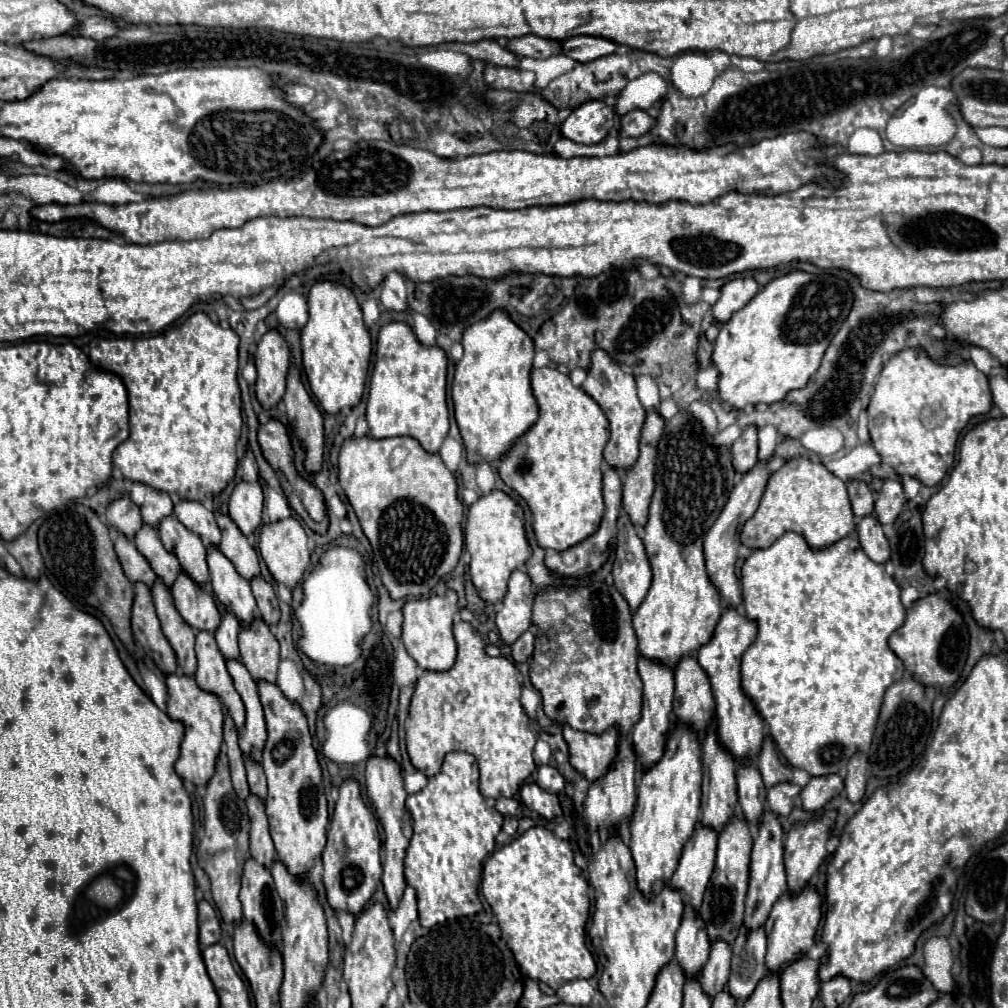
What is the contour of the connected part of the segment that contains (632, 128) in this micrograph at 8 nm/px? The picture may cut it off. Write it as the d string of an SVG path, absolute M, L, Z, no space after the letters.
M631 111L621 117L621 135L623 137L639 137L649 133L655 127L655 119L647 111Z

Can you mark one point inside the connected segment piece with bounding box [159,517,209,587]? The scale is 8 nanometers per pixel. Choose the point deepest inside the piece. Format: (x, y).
(186, 546)

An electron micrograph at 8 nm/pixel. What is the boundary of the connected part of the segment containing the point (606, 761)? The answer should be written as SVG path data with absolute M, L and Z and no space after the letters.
M569 725L563 727L563 737L569 745L571 765L589 781L597 781L605 777L605 773L613 767L617 759L619 735L609 729L601 735L575 731Z

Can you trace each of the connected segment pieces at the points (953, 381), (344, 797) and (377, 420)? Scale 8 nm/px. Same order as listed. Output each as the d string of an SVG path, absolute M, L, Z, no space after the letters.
M903 349L885 363L875 385L867 409L871 443L897 475L911 475L923 485L935 487L953 465L959 433L971 417L985 415L991 407L987 375L971 361L957 367L935 365L923 351Z
M343 781L339 787L339 801L333 811L333 819L327 831L327 845L323 851L323 885L327 893L327 903L335 913L347 911L351 915L361 915L367 901L381 883L381 837L377 831L377 819L361 795L357 781Z
M385 323L379 331L375 367L369 383L367 399L367 423L373 439L387 437L413 437L429 453L437 453L443 439L449 433L449 411L447 411L447 355L441 347L423 347L413 331L405 323Z

